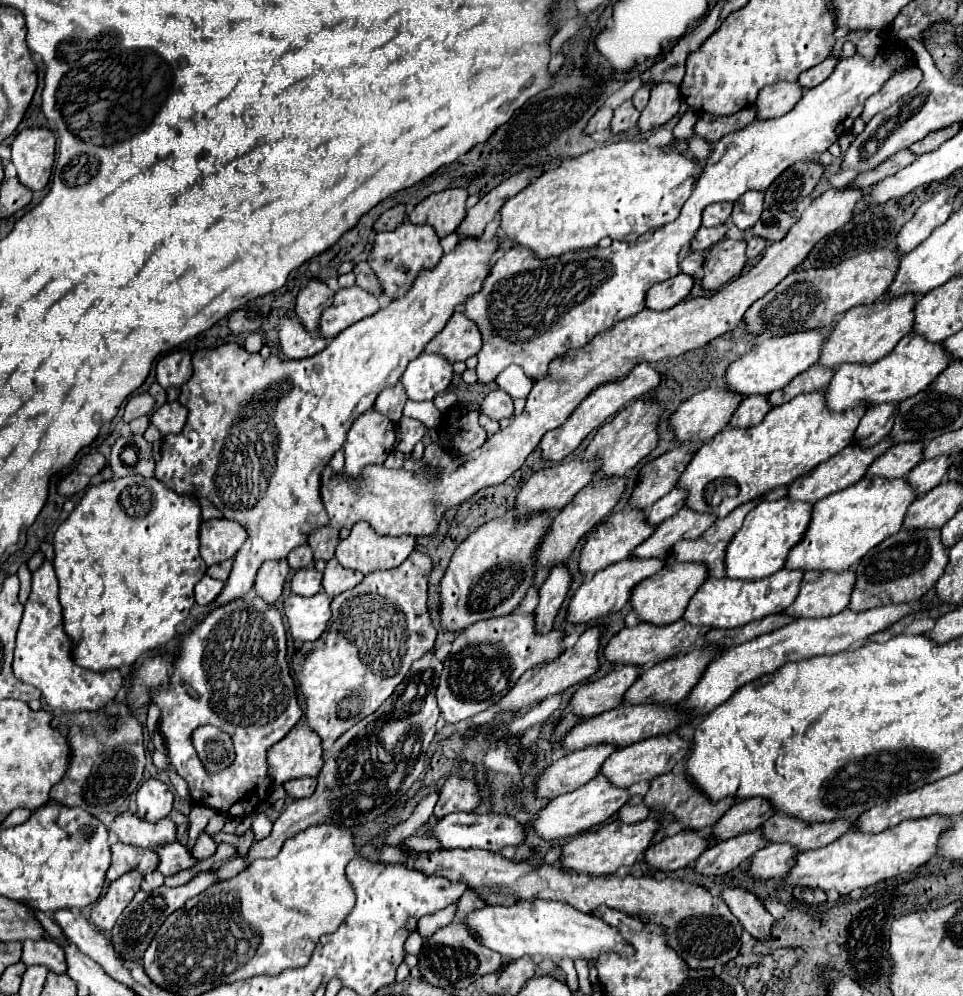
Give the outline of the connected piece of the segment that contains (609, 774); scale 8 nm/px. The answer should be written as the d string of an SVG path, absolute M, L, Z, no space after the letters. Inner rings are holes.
M662 734L662 736L656 736L656 738L648 738L648 740L630 744L630 746L626 746L626 748L618 748L618 750L612 754L612 758L606 758L606 762L604 762L602 768L600 768L600 774L602 774L612 786L630 788L632 784L650 782L650 780L654 780L656 776L662 776L662 774L672 772L672 768L686 758L688 750L690 750L690 744L688 744L686 740L682 740L680 736L676 736L676 738L664 738L664 734Z

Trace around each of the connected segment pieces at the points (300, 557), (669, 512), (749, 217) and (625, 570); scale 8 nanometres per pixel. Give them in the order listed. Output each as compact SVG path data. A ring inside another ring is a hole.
M300 546L300 548L294 548L290 554L288 554L288 566L292 570L300 570L300 568L306 568L312 564L312 550L310 546Z
M672 490L668 492L664 498L660 498L656 504L652 504L648 510L646 510L646 524L650 526L658 526L660 522L664 522L666 518L674 516L680 508L684 506L684 494L680 494L680 490Z
M744 192L736 202L734 202L734 212L732 212L732 222L740 230L748 230L754 226L764 210L764 192Z
M622 560L618 564L612 564L612 566L596 572L592 578L584 580L582 586L576 590L576 594L570 598L564 620L570 624L586 624L590 620L620 612L628 602L630 590L638 582L646 580L648 576L654 576L660 568L664 568L662 562L628 562L628 560Z

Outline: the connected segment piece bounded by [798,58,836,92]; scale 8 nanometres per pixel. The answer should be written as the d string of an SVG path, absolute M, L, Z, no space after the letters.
M826 58L824 62L820 62L820 64L816 64L816 66L808 68L806 72L802 72L802 74L800 74L800 78L798 78L798 82L800 82L802 90L806 92L806 90L810 90L810 88L814 88L814 86L822 84L822 82L832 74L834 66L836 66L836 60L834 60L834 58Z

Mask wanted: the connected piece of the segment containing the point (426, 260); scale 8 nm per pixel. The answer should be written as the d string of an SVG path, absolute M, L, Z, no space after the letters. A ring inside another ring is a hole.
M396 204L388 208L384 214L380 214L380 218L374 224L376 232L380 234L376 234L374 246L366 260L380 282L382 294L388 296L390 300L402 298L412 288L418 274L422 270L432 270L442 258L442 246L440 246L440 238L436 236L436 232L430 226L416 226L410 222L402 224L404 218L406 218L404 204ZM384 230L392 230L392 232L384 232Z

